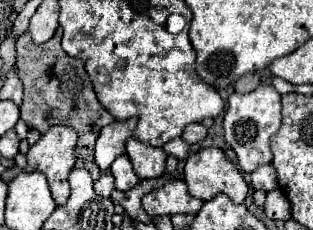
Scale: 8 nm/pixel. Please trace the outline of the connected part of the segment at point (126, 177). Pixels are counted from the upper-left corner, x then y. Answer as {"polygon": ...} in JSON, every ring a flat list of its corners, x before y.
{"polygon":[[126,154,118,156,118,158,114,160,114,164,112,164,110,170,112,170,114,180,116,180,116,190,126,192,126,190,134,188,134,186,140,182,140,180,136,178,136,174,134,174,134,170,132,170,132,164,130,164,130,160,128,160]]}

